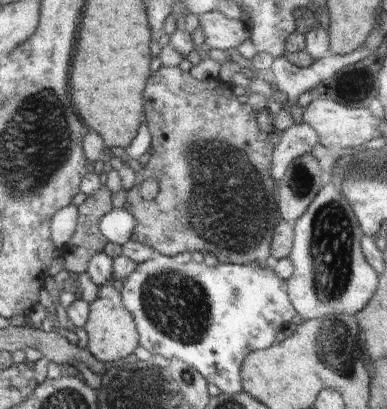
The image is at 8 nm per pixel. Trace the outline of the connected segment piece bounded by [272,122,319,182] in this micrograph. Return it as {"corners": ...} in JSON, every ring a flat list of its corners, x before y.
{"corners":[[302,122,296,123,283,134,282,141,272,152,272,176,277,182,284,176,291,160,311,153,319,143,318,133]]}

